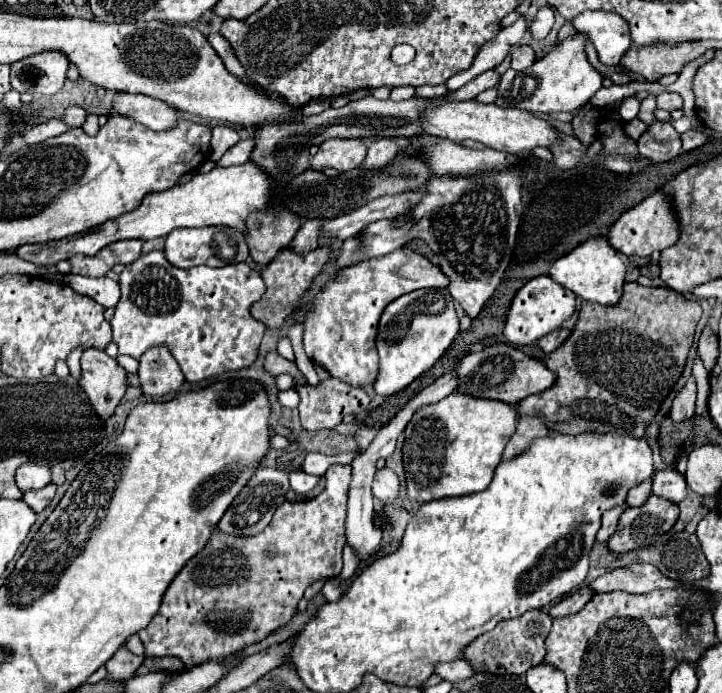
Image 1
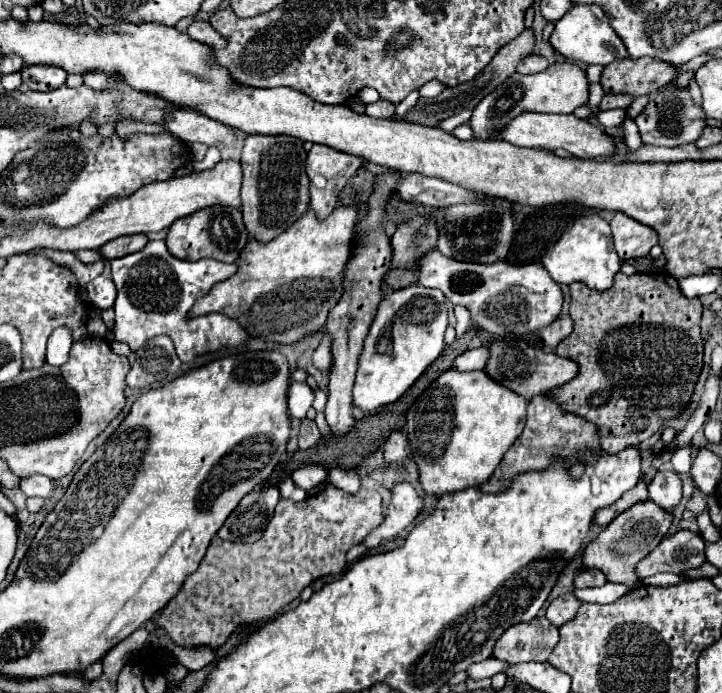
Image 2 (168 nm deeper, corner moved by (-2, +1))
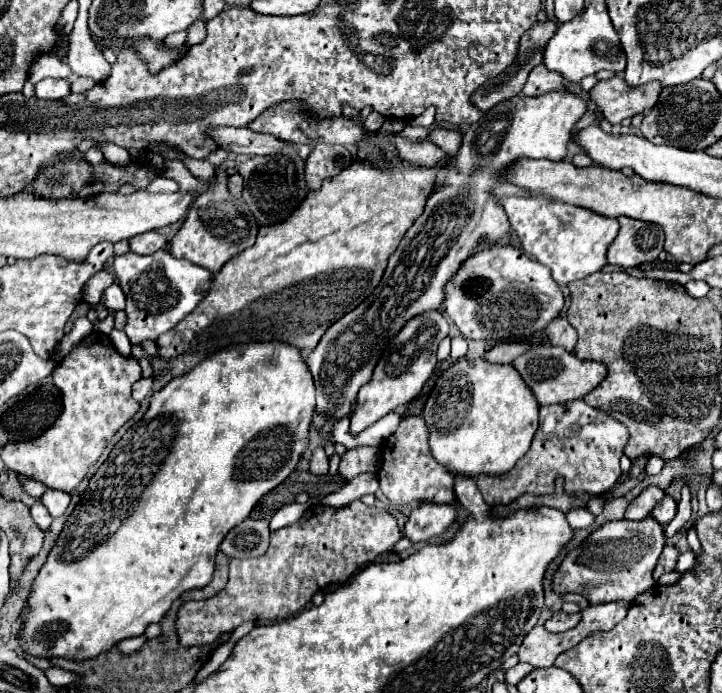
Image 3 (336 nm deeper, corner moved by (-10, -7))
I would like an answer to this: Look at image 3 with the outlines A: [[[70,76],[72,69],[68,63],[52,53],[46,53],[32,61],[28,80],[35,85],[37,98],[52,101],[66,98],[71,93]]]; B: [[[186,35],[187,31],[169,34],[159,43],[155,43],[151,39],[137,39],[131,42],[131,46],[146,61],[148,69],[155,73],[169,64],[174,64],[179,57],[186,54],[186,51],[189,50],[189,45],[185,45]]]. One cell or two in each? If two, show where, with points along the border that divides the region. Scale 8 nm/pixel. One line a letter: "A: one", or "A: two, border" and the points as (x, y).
A: two, border (67, 80), (45, 77), (34, 84)
B: two, border (162, 41), (161, 44), (166, 49), (184, 45)

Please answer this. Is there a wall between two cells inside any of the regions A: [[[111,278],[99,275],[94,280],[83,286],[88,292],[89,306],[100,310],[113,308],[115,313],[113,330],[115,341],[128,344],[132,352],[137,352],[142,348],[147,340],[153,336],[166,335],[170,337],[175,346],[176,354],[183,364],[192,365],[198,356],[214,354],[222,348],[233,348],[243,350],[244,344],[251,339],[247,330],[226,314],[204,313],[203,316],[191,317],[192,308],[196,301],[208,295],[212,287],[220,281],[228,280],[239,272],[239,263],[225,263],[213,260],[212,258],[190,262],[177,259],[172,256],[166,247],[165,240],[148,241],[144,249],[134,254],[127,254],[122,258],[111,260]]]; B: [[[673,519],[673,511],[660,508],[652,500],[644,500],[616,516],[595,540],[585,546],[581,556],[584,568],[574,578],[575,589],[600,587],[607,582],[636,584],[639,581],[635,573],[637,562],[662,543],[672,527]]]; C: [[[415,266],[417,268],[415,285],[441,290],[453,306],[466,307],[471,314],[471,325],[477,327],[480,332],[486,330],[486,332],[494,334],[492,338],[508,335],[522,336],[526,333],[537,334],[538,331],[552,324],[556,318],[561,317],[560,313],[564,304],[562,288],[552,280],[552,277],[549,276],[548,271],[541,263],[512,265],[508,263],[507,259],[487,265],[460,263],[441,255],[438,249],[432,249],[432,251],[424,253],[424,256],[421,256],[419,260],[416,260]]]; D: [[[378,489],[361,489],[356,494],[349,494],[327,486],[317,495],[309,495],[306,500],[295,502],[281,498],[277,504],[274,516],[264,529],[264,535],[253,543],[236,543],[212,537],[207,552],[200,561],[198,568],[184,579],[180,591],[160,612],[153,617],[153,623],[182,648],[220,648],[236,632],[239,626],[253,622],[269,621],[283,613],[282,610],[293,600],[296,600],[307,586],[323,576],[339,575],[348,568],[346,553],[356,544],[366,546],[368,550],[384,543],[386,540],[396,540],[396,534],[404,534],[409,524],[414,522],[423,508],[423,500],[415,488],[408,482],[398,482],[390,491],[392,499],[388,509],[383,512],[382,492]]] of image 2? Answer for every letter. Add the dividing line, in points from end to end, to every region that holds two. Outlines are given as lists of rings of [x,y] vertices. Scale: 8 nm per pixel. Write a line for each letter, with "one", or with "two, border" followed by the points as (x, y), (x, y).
A: two, border (111, 278), (116, 288), (113, 307)
B: two, border (584, 568), (595, 567), (600, 569), (606, 576), (607, 581)
C: one
D: two, border (384, 512), (380, 523), (358, 542)

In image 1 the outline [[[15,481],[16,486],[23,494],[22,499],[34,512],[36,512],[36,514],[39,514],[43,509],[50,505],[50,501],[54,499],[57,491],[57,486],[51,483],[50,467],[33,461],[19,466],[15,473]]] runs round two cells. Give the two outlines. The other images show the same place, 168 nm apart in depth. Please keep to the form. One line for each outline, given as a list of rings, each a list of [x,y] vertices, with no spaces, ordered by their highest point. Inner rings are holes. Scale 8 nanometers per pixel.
[[[31,461],[19,466],[15,473],[15,481],[22,494],[43,489],[51,483],[51,469]]]
[[[50,483],[46,485],[46,487],[43,487],[43,489],[24,493],[22,499],[34,512],[36,512],[36,514],[39,514],[41,511],[43,511],[43,509],[50,505],[50,501],[54,499],[56,491],[57,486]]]

